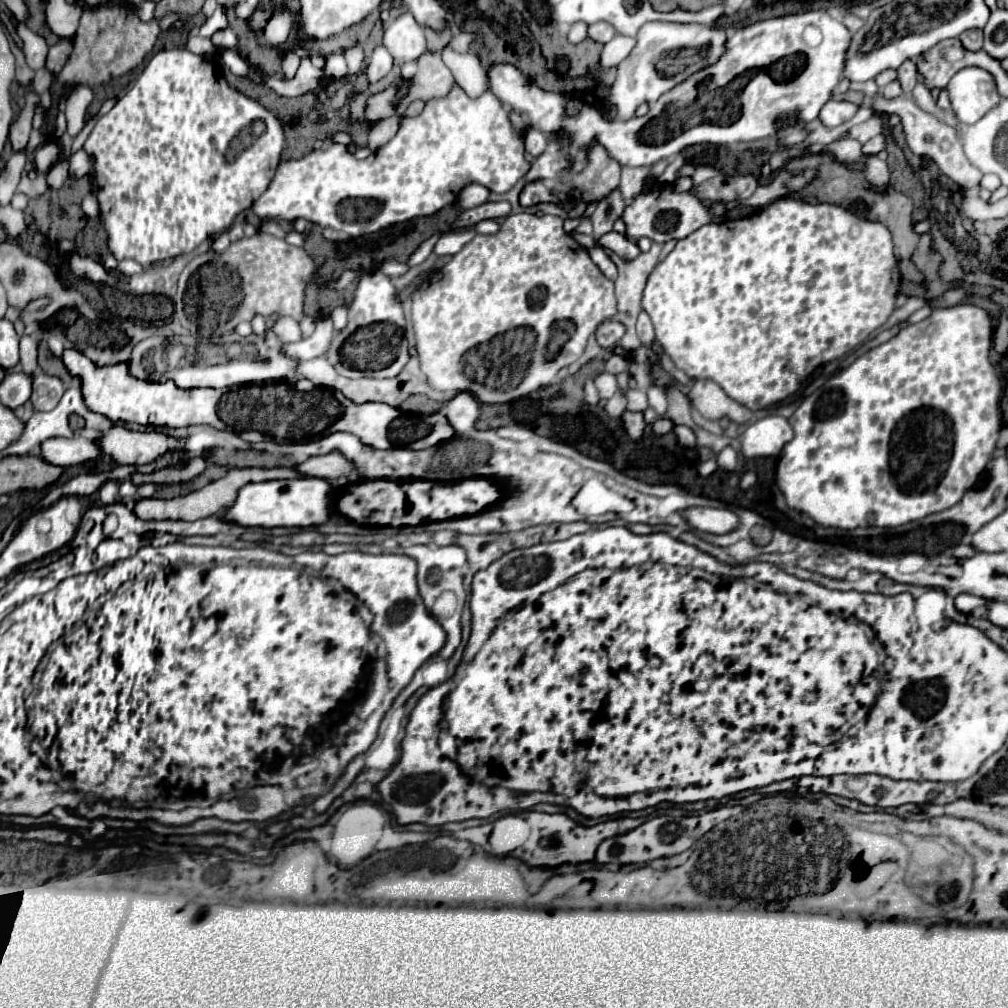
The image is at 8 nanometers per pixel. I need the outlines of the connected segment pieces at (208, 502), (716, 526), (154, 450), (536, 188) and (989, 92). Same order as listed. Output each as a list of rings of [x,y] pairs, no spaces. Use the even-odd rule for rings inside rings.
[[[230,469],[226,477],[208,483],[206,487],[202,487],[200,491],[192,491],[184,497],[176,497],[176,499],[142,499],[136,503],[134,513],[140,519],[154,519],[154,521],[162,521],[162,519],[180,519],[180,521],[198,521],[204,517],[212,517],[218,515],[226,509],[230,509],[238,497],[238,491],[248,485],[248,483],[260,483],[260,481],[272,481],[272,479],[300,479],[304,477],[300,471],[296,469]]]
[[[692,507],[682,511],[690,527],[706,533],[716,533],[716,535],[726,535],[734,529],[738,529],[740,519],[734,511],[730,509],[712,509],[712,507]]]
[[[112,427],[112,431],[108,431],[98,443],[106,457],[122,465],[144,465],[152,463],[164,453],[184,451],[184,439],[176,439],[158,431],[138,433],[124,427]]]
[[[540,181],[536,183],[526,183],[526,187],[522,189],[520,193],[520,205],[522,207],[530,207],[530,205],[538,205],[538,203],[544,203],[548,199],[559,199],[556,195],[553,195],[551,191]]]
[[[980,67],[960,69],[950,79],[948,91],[956,119],[964,125],[976,123],[996,107],[996,103],[1000,103],[994,77]]]

